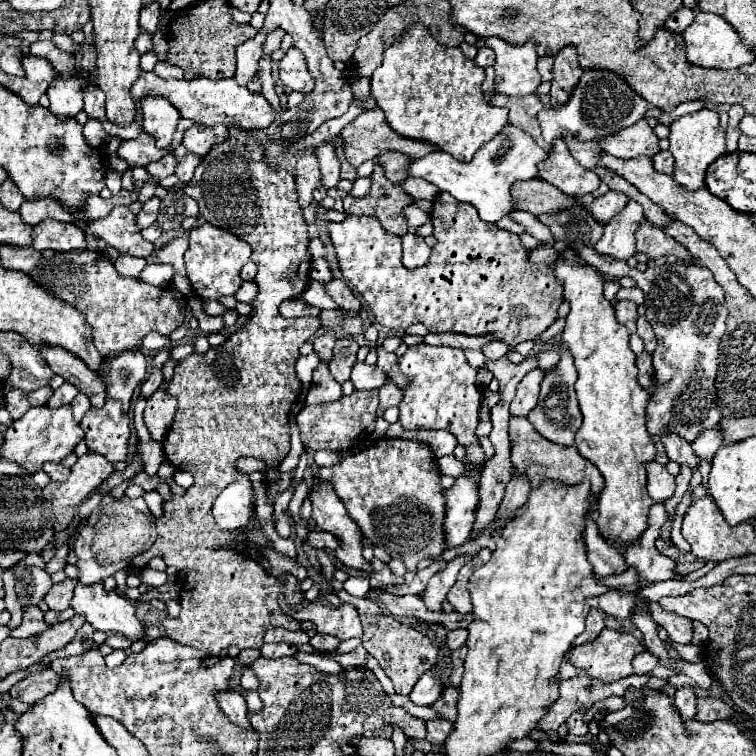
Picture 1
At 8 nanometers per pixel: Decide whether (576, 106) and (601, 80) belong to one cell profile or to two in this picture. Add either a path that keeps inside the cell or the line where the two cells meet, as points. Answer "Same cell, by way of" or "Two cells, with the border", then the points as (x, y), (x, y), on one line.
Same cell, by way of (576, 101)

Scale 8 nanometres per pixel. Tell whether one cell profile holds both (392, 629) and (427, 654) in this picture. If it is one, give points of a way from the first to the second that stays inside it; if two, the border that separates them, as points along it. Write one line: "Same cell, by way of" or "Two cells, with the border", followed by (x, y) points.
Same cell, by way of (409, 642)

